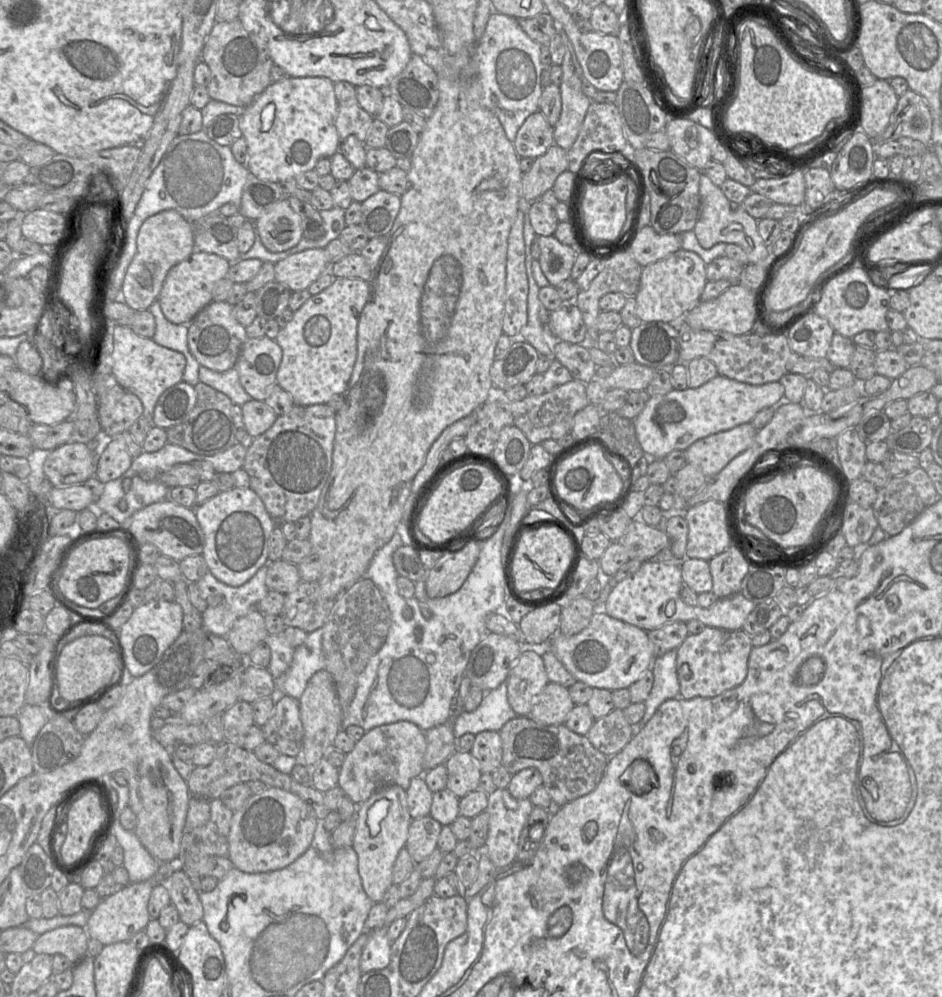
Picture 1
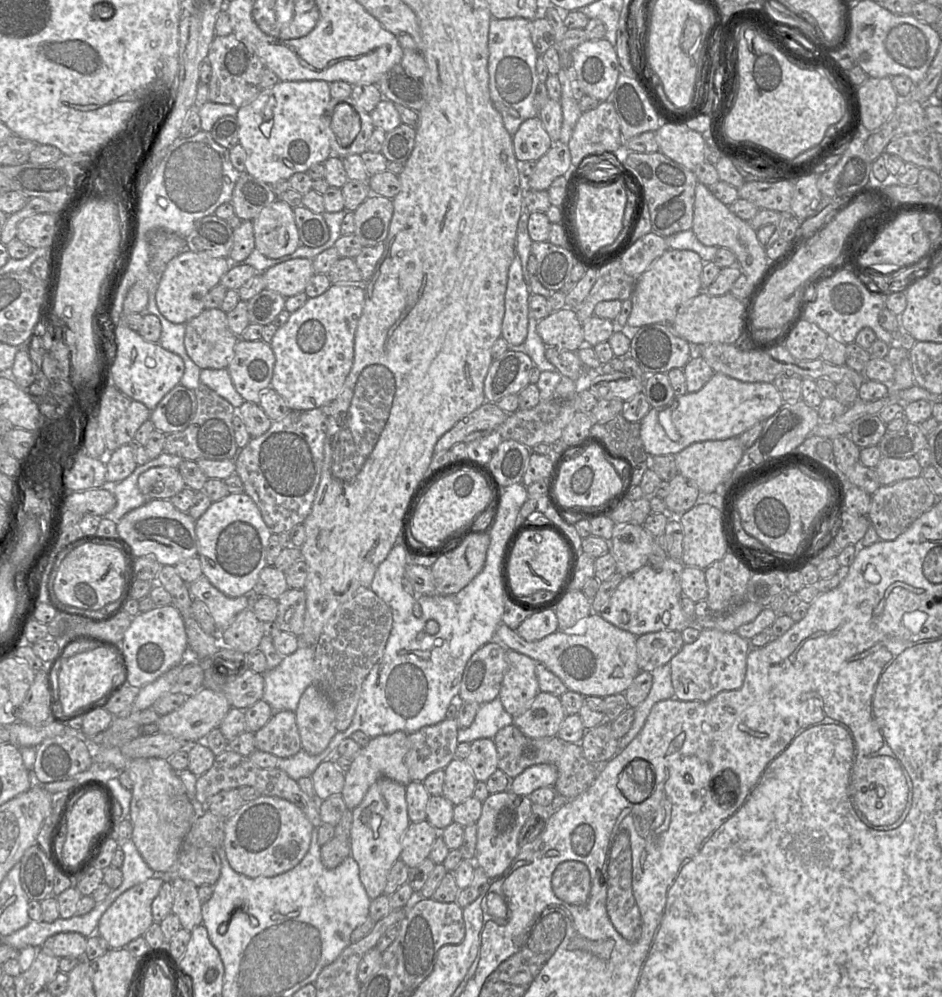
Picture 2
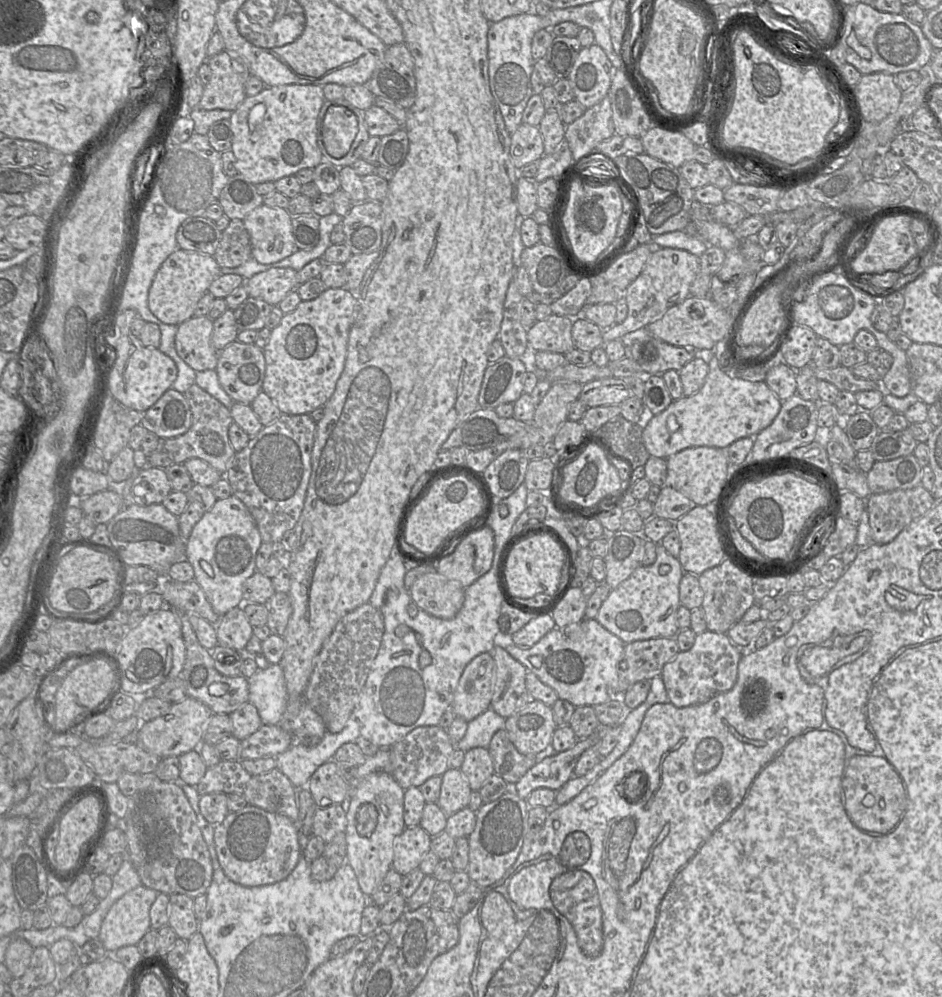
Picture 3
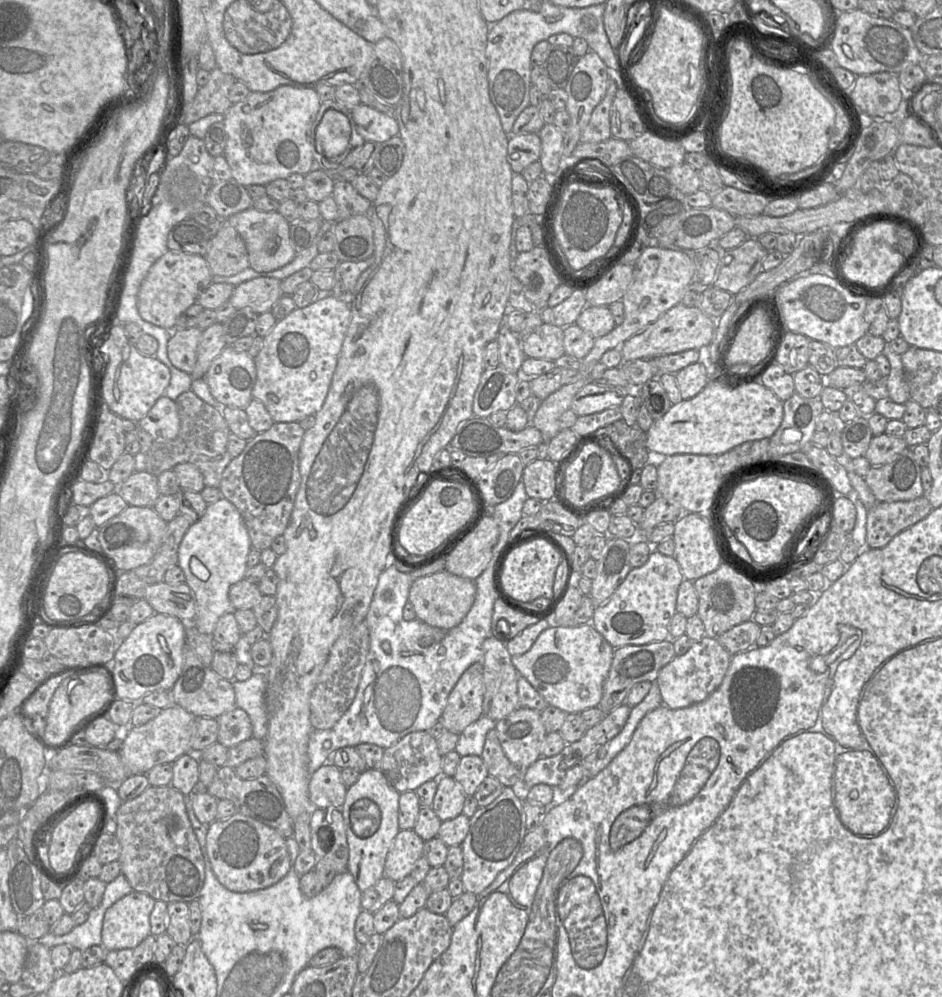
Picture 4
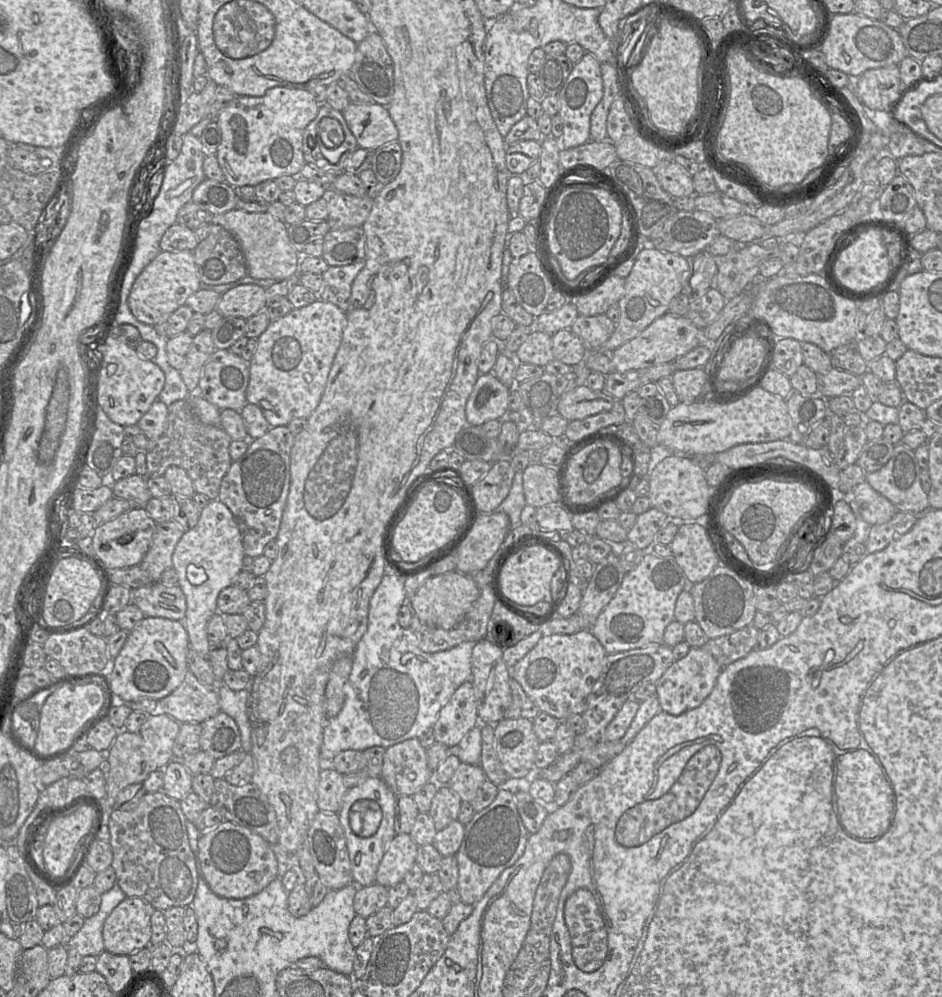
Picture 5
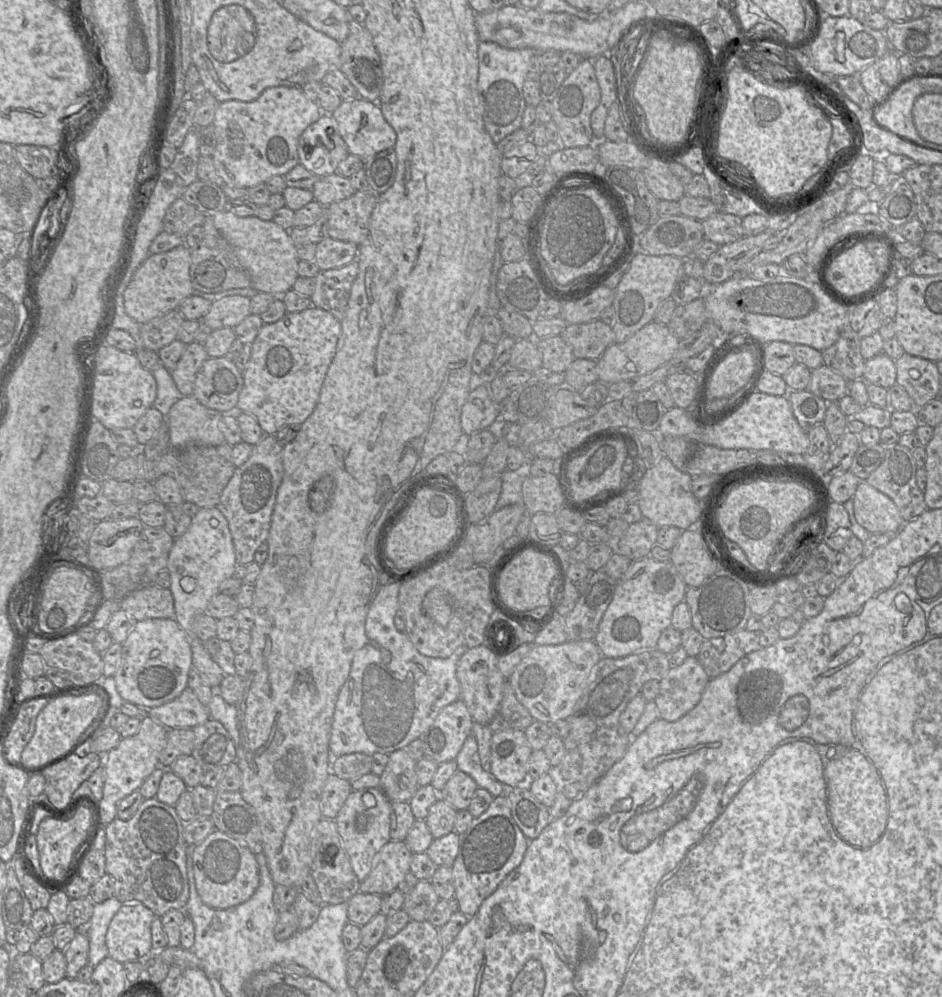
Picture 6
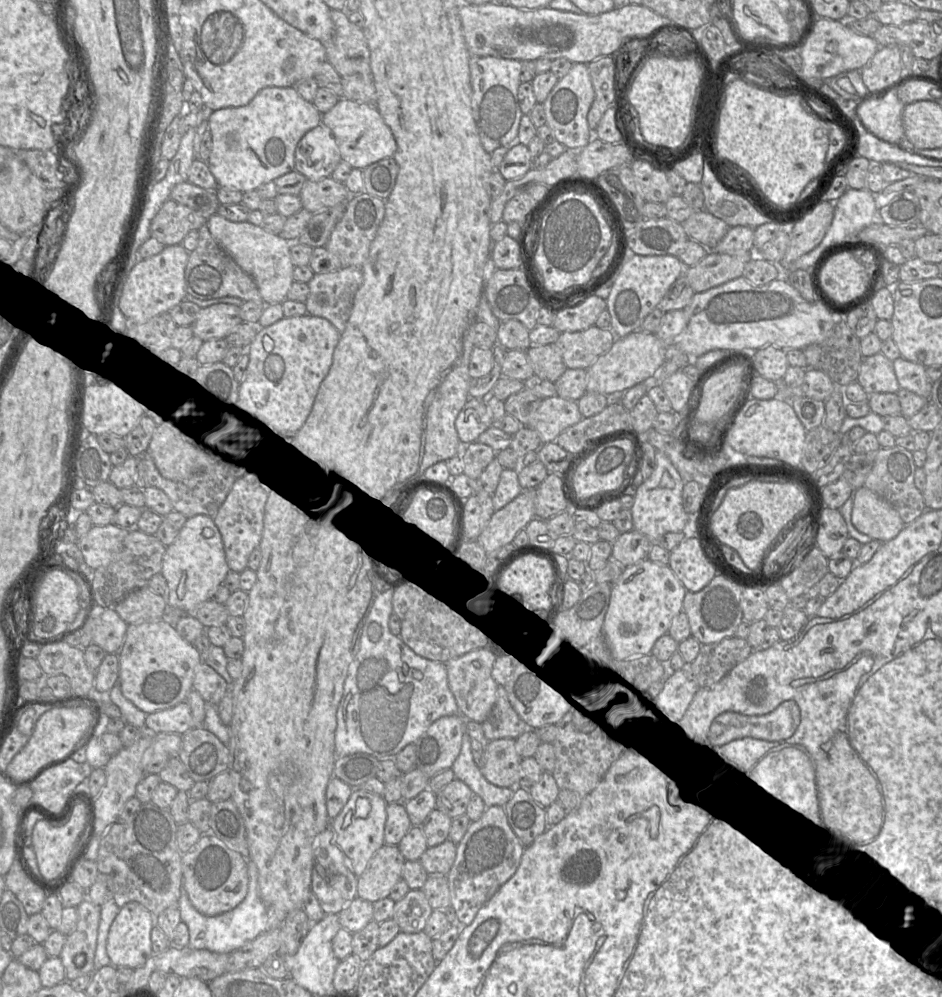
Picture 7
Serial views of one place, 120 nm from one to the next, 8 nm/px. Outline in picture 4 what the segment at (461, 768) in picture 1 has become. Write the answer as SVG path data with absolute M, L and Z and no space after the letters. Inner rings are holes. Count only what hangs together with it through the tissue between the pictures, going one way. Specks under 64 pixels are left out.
M441 775L431 807L441 821L450 820L462 813L465 797L454 777Z

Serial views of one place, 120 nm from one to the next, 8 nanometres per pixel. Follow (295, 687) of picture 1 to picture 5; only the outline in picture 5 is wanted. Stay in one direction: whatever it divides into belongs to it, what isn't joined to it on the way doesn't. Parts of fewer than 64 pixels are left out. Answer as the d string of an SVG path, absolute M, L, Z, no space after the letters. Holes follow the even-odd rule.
M223 681L218 684L220 710L232 717L240 731L241 749L250 753L252 743L250 737L249 720L247 716L247 689L232 690Z

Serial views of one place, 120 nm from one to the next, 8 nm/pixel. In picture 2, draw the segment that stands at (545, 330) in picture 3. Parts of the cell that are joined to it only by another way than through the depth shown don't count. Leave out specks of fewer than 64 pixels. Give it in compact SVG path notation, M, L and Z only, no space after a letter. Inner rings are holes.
M574 308L551 312L538 321L536 331L547 347L577 351L584 345L582 323Z

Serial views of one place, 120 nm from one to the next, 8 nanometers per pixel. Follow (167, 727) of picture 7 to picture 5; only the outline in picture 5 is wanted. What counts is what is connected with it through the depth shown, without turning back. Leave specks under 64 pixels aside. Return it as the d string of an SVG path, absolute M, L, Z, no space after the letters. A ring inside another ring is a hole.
M189 669L182 683L157 703L157 712L181 723L202 723L220 711L218 693L200 683Z

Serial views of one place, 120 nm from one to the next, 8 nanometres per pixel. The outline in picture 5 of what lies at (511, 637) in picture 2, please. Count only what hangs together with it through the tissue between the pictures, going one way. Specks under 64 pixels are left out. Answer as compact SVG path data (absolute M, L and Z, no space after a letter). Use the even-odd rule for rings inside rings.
M590 629L574 634L544 635L514 667L511 678L518 681L540 711L559 721L586 709L586 699L605 665L607 653Z

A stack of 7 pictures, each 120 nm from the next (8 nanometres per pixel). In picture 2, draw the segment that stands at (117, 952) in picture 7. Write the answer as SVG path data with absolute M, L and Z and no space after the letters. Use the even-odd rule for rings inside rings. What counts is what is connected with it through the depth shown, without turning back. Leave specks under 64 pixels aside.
M155 874L143 883L137 884L123 892L101 916L96 934L98 934L110 949L127 946L132 940L143 936L153 923L151 905L163 885L162 878Z

